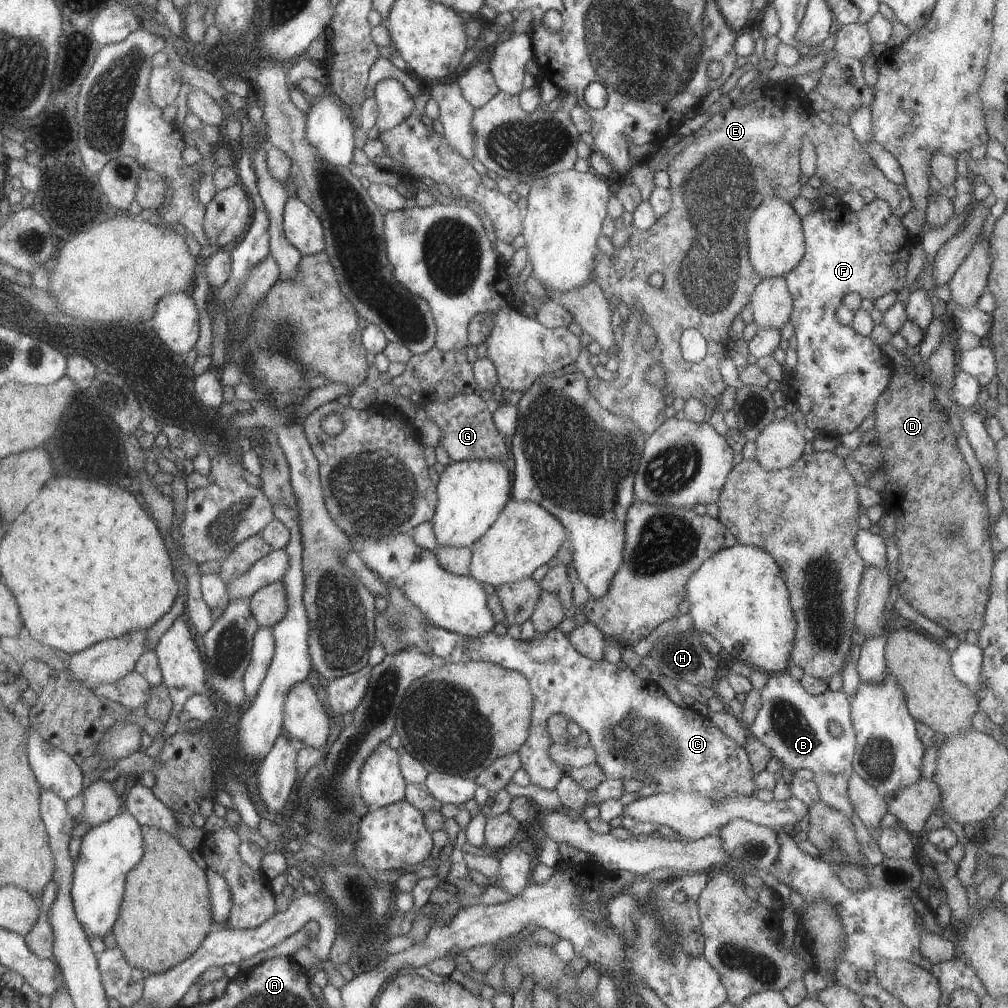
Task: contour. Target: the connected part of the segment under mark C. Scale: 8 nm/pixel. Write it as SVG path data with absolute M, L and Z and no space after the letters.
M429 625L425 628L425 636L429 642L427 648L431 648L433 656L438 657L441 663L482 661L497 664L503 669L519 672L529 682L533 694L529 734L517 752L521 758L521 769L529 777L530 783L539 789L554 791L555 784L566 773L547 756L547 748L551 740L545 722L553 714L565 716L568 722L579 724L581 731L587 733L588 744L595 750L597 756L596 764L607 779L637 780L642 781L644 786L655 784L658 792L662 793L675 792L675 790L697 792L710 800L742 795L752 796L753 790L757 789L753 784L754 775L744 748L723 734L719 728L715 728L707 716L697 714L695 710L691 710L691 707L679 708L669 700L655 682L641 680L628 667L621 670L617 665L612 665L605 660L595 662L579 655L566 635L557 629L549 630L545 634L536 633L532 640L514 640L507 634L497 636L493 632L487 632L477 638L465 638Z

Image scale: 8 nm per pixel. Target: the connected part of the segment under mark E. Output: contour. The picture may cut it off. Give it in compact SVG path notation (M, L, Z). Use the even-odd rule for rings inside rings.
M774 82L773 86L764 87L762 92L764 97L759 101L749 101L741 108L733 106L709 117L699 130L692 133L693 140L669 162L666 171L669 175L668 190L672 206L668 212L656 218L651 228L645 232L637 230L632 223L629 224L625 229L629 233L629 240L621 248L614 248L611 258L601 252L595 254L595 283L601 288L611 309L621 301L627 305L630 314L624 321L621 348L615 355L618 362L615 380L607 382L593 377L586 380L587 390L599 406L617 416L631 418L647 436L666 420L664 398L667 394L673 394L674 398L683 401L697 398L708 412L720 406L719 398L726 389L719 374L719 354L725 351L721 338L728 336L734 317L750 302L751 292L761 280L753 271L747 255L745 226L751 212L763 202L763 198L777 196L791 204L799 196L799 150L802 138L811 142L815 148L814 174L822 184L833 186L844 193L871 192L876 198L887 202L891 214L899 219L907 217L914 210L914 200L909 196L907 188L893 184L883 176L857 142L851 128L835 121L830 124L821 122L813 112L806 94L795 83ZM654 272L663 276L663 284L659 288L653 288L648 282L649 276ZM641 322L647 322L655 332L655 344L651 350L645 350L637 340L637 328ZM689 328L699 330L707 344L706 356L697 363L683 360L679 348L681 334ZM653 364L661 364L665 372L667 384L664 389L657 389L645 380L645 372Z

